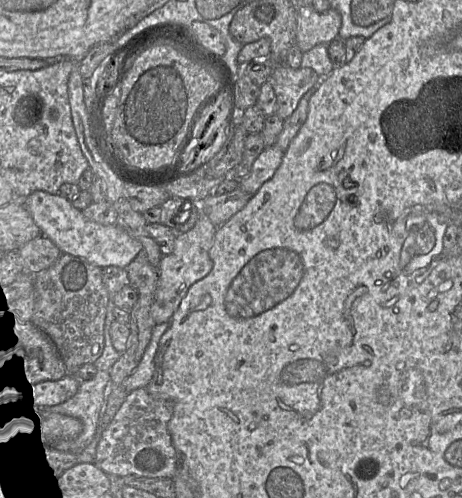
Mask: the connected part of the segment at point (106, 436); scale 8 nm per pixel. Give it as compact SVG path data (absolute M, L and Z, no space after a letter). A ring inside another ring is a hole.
M146 388L131 391L101 434L94 464L108 476L173 478L177 454L168 431L172 403L153 396Z

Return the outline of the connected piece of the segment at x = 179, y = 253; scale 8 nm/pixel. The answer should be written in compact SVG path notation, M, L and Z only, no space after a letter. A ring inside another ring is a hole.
M199 206L199 217L191 230L176 234L173 252L162 256L158 265L159 280L151 306L151 316L155 324L169 323L190 286L204 278L213 268L209 250L213 245L216 230Z

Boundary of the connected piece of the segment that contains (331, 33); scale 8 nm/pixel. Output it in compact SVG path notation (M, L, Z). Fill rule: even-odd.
M313 7L297 9L296 45L304 53L318 44L329 44L338 38L341 27L341 15L335 9L328 9L323 13L316 12Z

